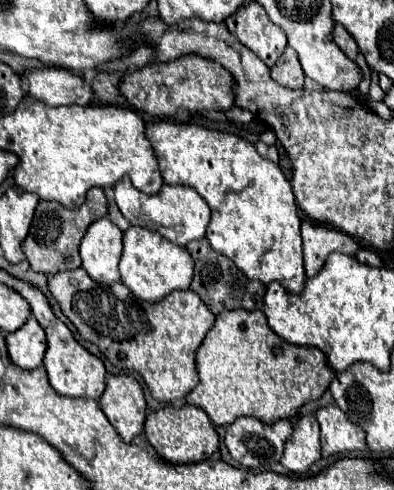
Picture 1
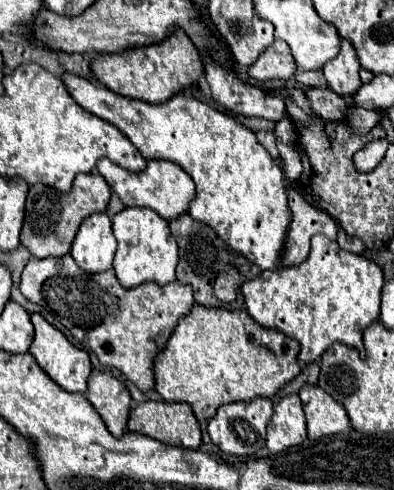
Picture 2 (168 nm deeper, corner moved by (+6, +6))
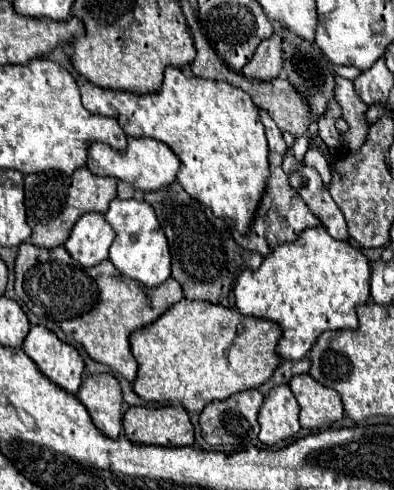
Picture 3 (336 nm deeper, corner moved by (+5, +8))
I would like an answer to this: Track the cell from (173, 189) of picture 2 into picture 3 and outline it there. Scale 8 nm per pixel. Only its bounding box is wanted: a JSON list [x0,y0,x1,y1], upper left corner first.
[87,138,179,192]

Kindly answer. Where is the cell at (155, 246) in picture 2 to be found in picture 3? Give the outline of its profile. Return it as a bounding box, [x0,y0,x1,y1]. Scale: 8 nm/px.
[105,198,171,286]

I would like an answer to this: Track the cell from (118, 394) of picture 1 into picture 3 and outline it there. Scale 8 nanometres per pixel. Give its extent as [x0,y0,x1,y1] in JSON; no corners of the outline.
[79,374,121,438]

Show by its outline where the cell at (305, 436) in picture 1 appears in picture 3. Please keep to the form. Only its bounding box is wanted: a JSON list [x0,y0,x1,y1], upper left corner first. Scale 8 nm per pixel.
[257,384,299,446]

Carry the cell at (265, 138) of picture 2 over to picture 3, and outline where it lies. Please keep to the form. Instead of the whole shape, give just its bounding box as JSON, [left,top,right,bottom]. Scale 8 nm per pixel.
[259,110,287,154]

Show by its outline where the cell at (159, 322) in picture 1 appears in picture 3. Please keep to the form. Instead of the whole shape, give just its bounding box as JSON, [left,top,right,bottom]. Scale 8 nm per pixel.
[15,242,183,382]

